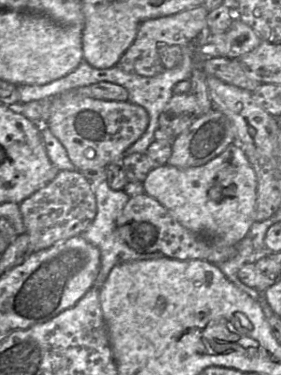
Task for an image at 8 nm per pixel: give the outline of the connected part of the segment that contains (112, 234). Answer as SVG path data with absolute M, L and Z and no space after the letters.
M106 180L90 181L96 199L96 216L90 226L81 235L85 240L96 246L101 255L101 265L93 287L101 288L112 268L122 262L131 260L151 260L165 257L160 252L139 253L130 248L119 236L116 229L116 219L122 212L130 197L123 190L113 190Z

